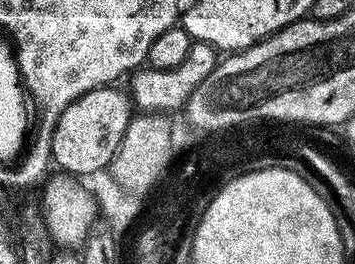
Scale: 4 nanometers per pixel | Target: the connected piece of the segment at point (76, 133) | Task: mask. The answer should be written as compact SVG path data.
M117 85L101 86L80 96L60 116L56 132L52 132L53 165L70 176L94 174L109 167L124 140L125 129L132 117L132 99Z

